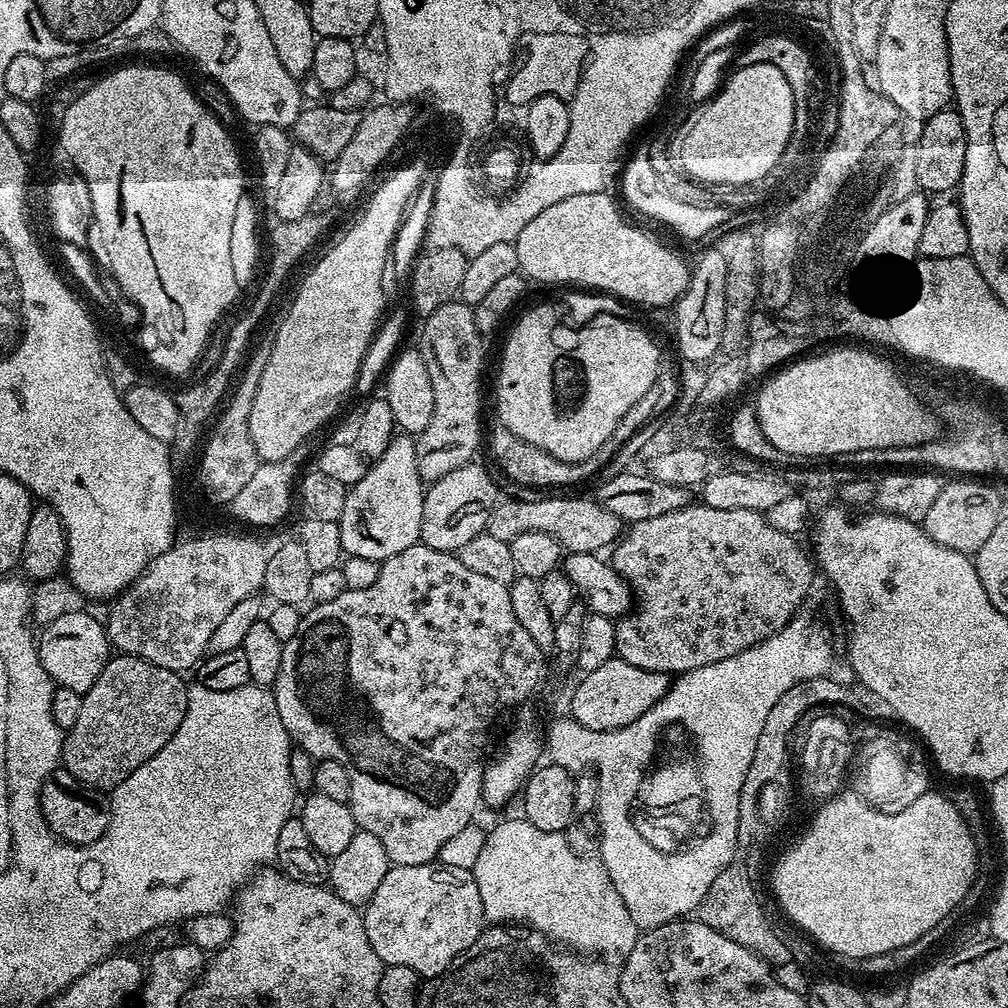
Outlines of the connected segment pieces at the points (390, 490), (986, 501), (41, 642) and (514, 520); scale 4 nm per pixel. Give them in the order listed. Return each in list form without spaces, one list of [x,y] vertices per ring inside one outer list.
[[[408,434],[397,435],[384,451],[384,457],[348,489],[346,506],[342,506],[342,518],[338,522],[345,553],[382,562],[417,544],[425,491],[425,481],[416,469],[416,441]]]
[[[956,478],[953,484],[945,483],[940,489],[938,498],[930,506],[926,518],[922,522],[924,533],[938,546],[946,546],[946,550],[958,550],[965,554],[975,554],[994,534],[994,526],[998,526],[1002,515],[1000,496],[988,485],[976,478]]]
[[[70,610],[62,614],[54,622],[43,625],[38,636],[38,651],[40,653],[40,665],[46,670],[46,674],[52,680],[56,688],[65,688],[78,693],[85,693],[94,686],[98,674],[110,659],[110,641],[103,623],[100,624],[88,612],[76,612]]]
[[[548,494],[545,500],[504,500],[501,499],[492,508],[486,529],[494,538],[511,541],[518,534],[542,532],[550,534],[558,541],[561,549],[576,553],[599,553],[601,549],[611,547],[624,530],[624,522],[610,510],[606,510],[595,499],[564,496],[568,494]]]

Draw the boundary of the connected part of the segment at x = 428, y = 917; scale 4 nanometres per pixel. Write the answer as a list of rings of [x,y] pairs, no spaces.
[[[433,862],[422,866],[398,864],[389,867],[386,878],[382,878],[378,890],[374,890],[374,898],[370,898],[363,909],[366,938],[370,938],[370,946],[374,946],[374,954],[378,954],[381,965],[410,966],[410,970],[422,978],[440,976],[449,971],[459,961],[456,959],[463,957],[483,933],[486,921],[482,894],[478,894],[478,882],[471,867],[439,868],[438,865]]]

